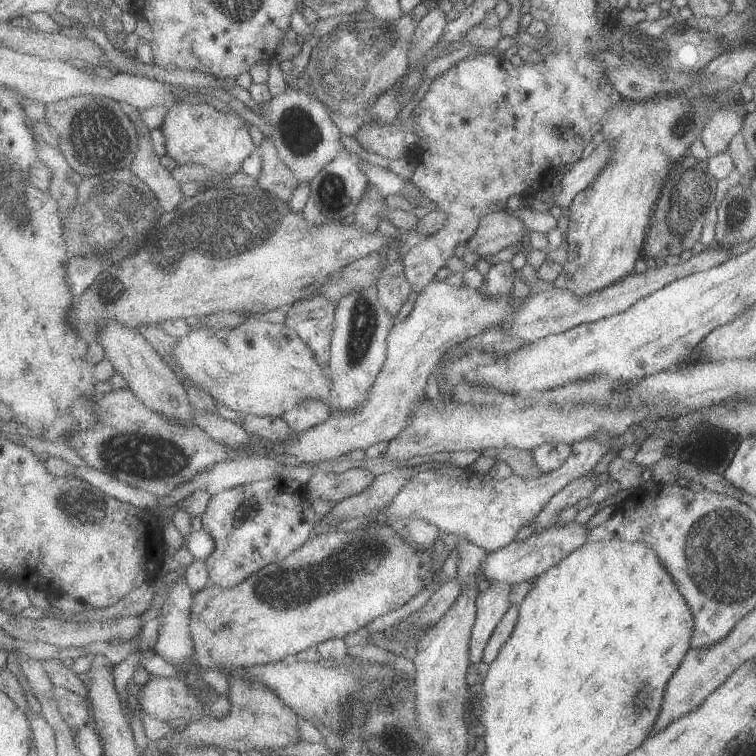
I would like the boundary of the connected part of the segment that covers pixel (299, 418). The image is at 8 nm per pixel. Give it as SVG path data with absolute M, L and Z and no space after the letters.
M307 398L297 408L284 414L283 418L299 434L320 425L328 418L331 418L331 416L332 410L330 409L330 405L321 402L321 400Z

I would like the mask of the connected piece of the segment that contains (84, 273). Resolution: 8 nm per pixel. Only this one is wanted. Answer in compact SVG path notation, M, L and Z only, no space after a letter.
M73 258L70 260L67 282L71 286L75 299L81 298L103 271L101 258Z

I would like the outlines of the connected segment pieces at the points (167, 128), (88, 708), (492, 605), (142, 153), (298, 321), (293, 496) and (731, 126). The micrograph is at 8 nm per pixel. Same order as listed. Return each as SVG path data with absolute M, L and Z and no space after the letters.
M186 100L177 102L167 112L162 128L167 138L167 154L175 158L180 165L201 164L217 174L233 176L243 170L243 162L257 152L245 118L219 112L211 104Z
M55 687L54 694L66 723L71 727L81 727L93 721L92 705L88 697L83 697L63 687Z
M490 582L489 587L480 592L477 601L477 618L471 635L471 663L483 661L485 649L491 640L497 625L512 606L509 602L512 586L507 582Z
M149 129L139 133L139 150L130 169L141 181L147 182L151 190L155 190L164 212L171 212L186 196L181 190L181 184L171 176L171 171L161 164L152 136Z
M319 293L312 299L301 299L287 308L285 317L285 324L295 329L309 344L323 368L330 366L336 307L335 302Z
M284 475L268 478L265 482L235 486L213 496L209 508L202 515L203 528L210 532L215 540L215 548L206 562L211 583L219 584L221 588L233 588L246 581L255 572L263 570L271 563L285 560L295 550L301 548L305 542L313 538L315 524L321 519L311 501L308 483L301 484L299 480L290 480Z
M744 106L721 108L713 112L700 132L700 140L708 155L727 151L727 145L734 134L741 130Z

